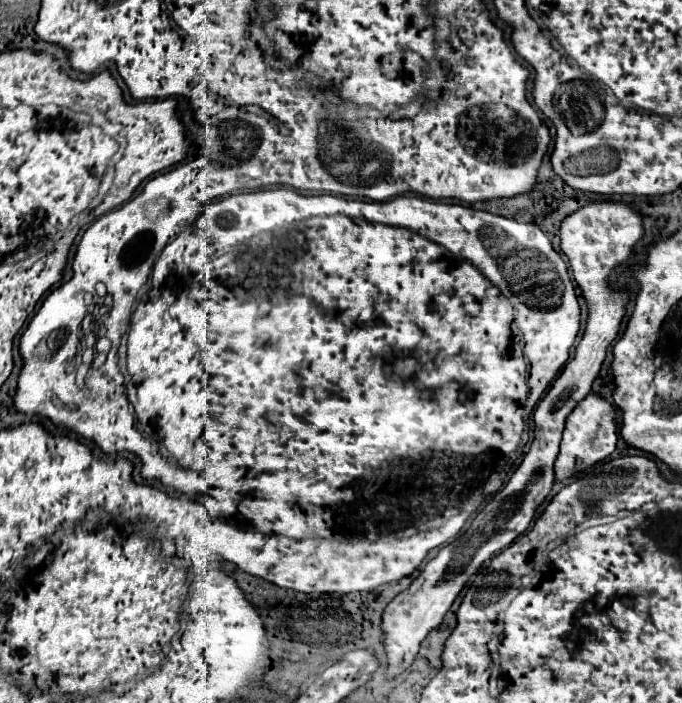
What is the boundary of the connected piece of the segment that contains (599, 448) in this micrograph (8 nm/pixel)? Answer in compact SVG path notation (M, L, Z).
M589 392L567 416L563 440L561 440L561 452L555 460L555 476L557 480L565 480L577 472L583 472L585 468L605 460L611 456L617 448L617 408L609 404L603 396L597 392Z

